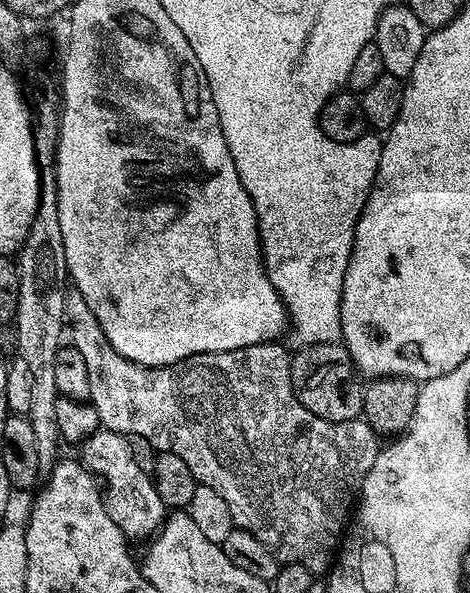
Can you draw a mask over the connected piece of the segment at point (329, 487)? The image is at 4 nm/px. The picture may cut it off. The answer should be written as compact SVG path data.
M75 286L69 287L64 293L64 323L71 347L76 348L78 354L82 354L82 359L86 362L86 371L90 374L90 403L94 406L94 410L98 410L98 418L107 431L119 432L120 435L129 438L141 436L160 452L178 454L178 458L182 458L182 462L186 462L186 466L190 466L190 474L194 474L197 484L210 486L210 490L214 490L218 494L222 494L222 498L226 498L226 506L230 506L233 525L254 534L254 538L258 538L258 542L262 542L262 546L269 548L281 565L301 564L313 574L324 574L331 569L337 559L342 537L349 527L350 517L353 515L360 488L364 485L366 474L370 474L370 466L374 466L374 458L380 453L382 447L381 441L373 428L368 425L367 420L357 418L335 424L329 420L318 418L318 414L310 414L310 410L306 410L306 406L302 406L302 402L298 402L296 391L292 385L292 356L280 342L242 346L242 350L230 350L218 354L194 354L168 368L144 368L140 364L122 358L122 354L118 354L118 350L114 350L114 346L110 346L106 334L102 334L102 326L98 322L98 318L94 318L94 310L90 310L90 306L86 306L84 296Z

